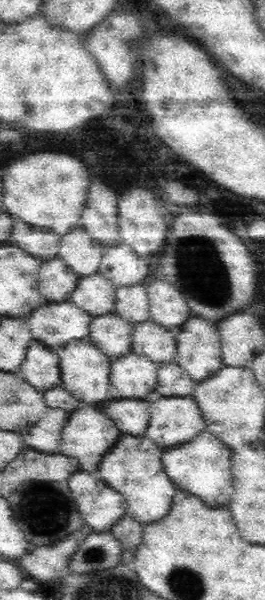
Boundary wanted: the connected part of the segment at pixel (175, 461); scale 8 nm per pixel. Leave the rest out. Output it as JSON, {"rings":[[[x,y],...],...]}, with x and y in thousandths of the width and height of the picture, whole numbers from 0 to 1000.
{"rings":[[[766,717],[717,738],[687,745],[619,752],[611,767],[619,785],[679,815],[694,815],[747,827],[762,835],[800,842],[860,840],[875,827],[875,803],[868,803],[872,748],[808,727]]]}

